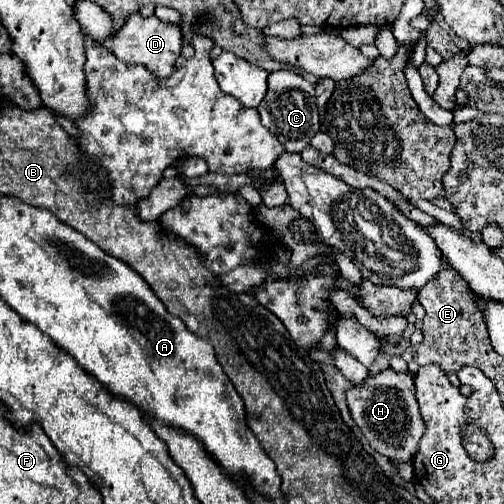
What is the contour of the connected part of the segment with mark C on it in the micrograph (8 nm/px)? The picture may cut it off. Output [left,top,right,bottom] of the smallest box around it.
[259,70,319,152]

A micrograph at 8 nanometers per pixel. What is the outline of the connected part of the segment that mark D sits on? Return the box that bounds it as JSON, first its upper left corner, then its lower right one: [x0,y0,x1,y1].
[111,14,183,78]

